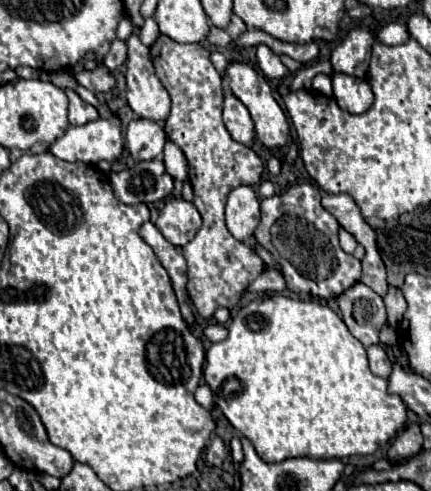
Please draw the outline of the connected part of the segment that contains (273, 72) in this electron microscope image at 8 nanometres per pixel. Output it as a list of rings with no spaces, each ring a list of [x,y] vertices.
[[[258,45],[256,57],[258,57],[258,67],[268,79],[284,79],[290,75],[280,57],[268,45]]]

